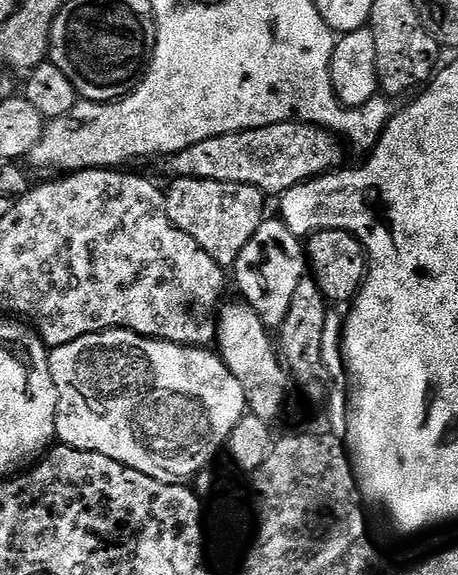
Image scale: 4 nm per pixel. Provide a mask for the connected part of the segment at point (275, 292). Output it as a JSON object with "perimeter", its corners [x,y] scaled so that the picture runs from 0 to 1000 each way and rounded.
{"perimeter":[[[579,381],[563,395],[563,402],[555,402],[555,416],[546,416],[546,423],[537,423],[537,430],[528,430],[528,443],[520,443],[511,473],[515,473],[515,492],[524,499],[524,511],[550,537],[568,544],[576,563],[587,574],[609,574],[629,553],[642,510],[651,506],[651,492],[659,492],[668,485],[675,473],[677,459],[668,445],[668,426],[657,414],[642,409],[642,402],[616,381]]]}

